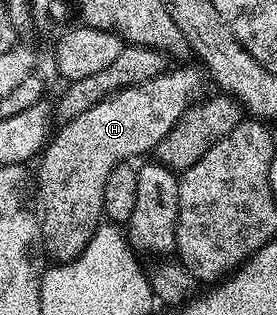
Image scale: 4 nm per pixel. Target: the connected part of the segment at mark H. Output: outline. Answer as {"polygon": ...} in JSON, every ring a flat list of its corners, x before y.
{"polygon":[[194,67,172,68,166,74,117,91,56,128,35,167,39,235,43,243,45,239,45,251,53,258,50,260,70,263,93,242,93,232,103,219,103,189,110,172,119,163,133,161,136,155,156,152,171,125,202,94,202,72]]}

